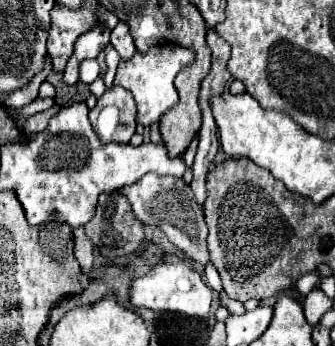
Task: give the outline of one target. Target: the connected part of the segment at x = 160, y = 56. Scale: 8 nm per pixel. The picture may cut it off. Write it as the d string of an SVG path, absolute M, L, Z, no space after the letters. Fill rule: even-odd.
M164 41L160 45L150 47L146 53L136 51L134 57L130 57L128 61L120 59L116 77L114 77L114 85L122 85L124 89L128 89L132 93L136 107L138 107L138 123L140 125L150 127L150 125L158 123L160 117L178 103L174 79L184 67L188 67L188 65L192 65L192 61L196 61L194 55L196 53L190 49L184 49L170 41Z

